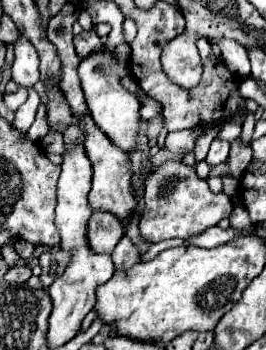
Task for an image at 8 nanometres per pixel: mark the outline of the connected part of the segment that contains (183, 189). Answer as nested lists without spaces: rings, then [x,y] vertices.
[[[168,161],[146,177],[140,233],[150,243],[158,243],[172,237],[188,239],[192,235],[204,233],[208,227],[218,225],[220,219],[230,217],[232,209],[232,199],[226,193],[214,195],[208,189],[208,183],[200,179],[192,167],[186,167],[182,161]]]

